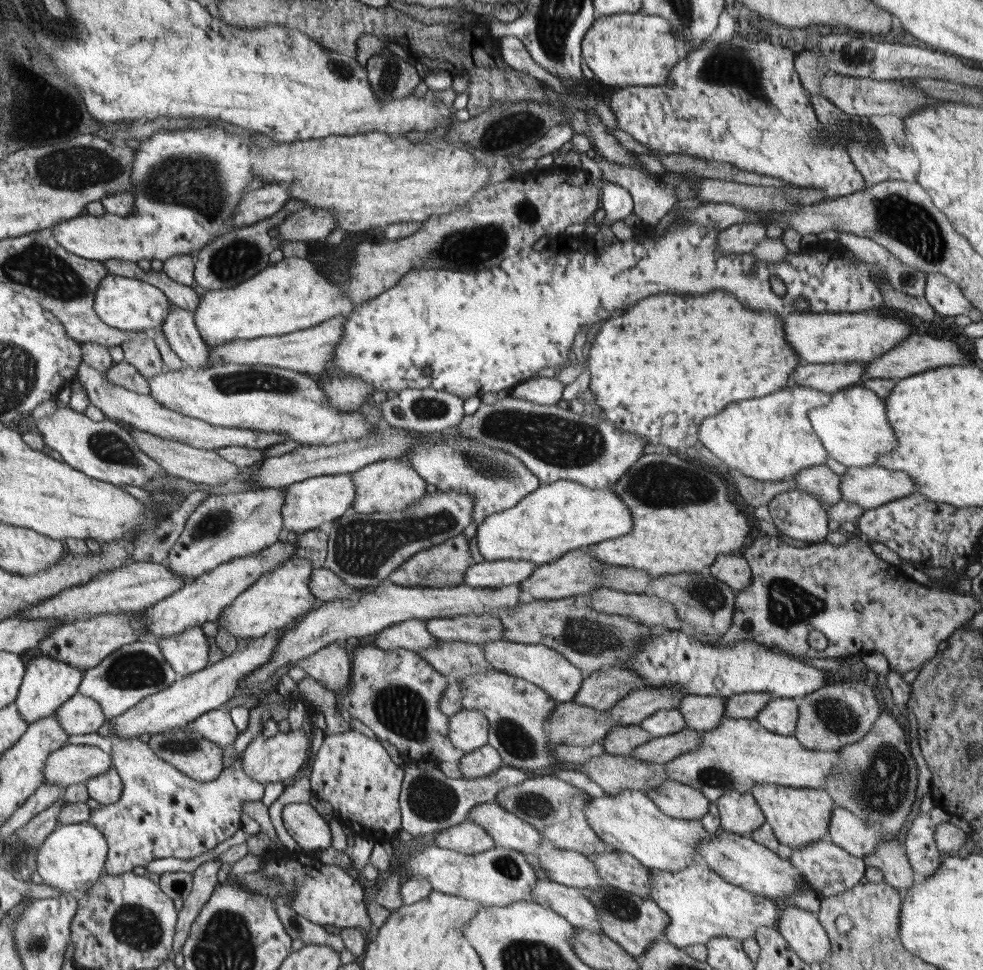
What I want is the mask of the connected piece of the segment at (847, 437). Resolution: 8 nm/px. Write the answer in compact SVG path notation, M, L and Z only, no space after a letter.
M849 386L847 390L837 390L831 394L831 402L809 412L811 426L819 436L827 458L843 464L845 468L865 468L875 466L879 456L889 454L897 448L897 436L887 420L885 402L863 386Z

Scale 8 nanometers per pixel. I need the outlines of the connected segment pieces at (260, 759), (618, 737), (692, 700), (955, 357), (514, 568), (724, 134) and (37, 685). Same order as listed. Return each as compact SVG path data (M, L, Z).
M303 730L287 732L287 734L275 734L273 738L263 740L263 736L257 736L249 742L249 746L243 750L243 760L241 768L245 774L261 784L271 784L271 782L285 782L287 778L293 778L299 768L305 764L309 754L309 742Z
M615 726L601 742L601 748L605 748L605 754L611 756L631 756L637 746L649 742L651 736L641 726Z
M685 696L679 704L679 714L685 718L689 730L715 730L725 718L727 698L723 696Z
M913 334L905 340L901 340L893 350L889 350L887 354L867 362L865 372L863 372L863 380L871 380L871 378L887 378L887 380L901 380L901 378L909 378L913 374L921 374L927 370L935 370L935 368L943 368L943 366L959 366L965 360L965 354L955 346L953 340L945 340L945 338L931 338L931 336L919 336Z
M503 560L503 562L481 562L471 564L465 570L463 586L469 588L505 588L527 580L537 566L525 560Z
M739 28L731 40L719 44L707 40L699 44L697 50L671 68L665 84L627 86L617 90L609 100L609 110L615 116L617 130L625 130L631 138L661 154L687 154L725 162L739 170L779 178L801 190L823 192L829 200L865 190L867 182L851 162L845 146L837 142L819 142L827 130L815 118L809 98L811 96L799 84L799 74L795 72L795 54L789 48L773 46L767 36L753 38Z
M39 654L29 660L29 670L25 672L23 684L19 688L19 694L15 698L15 706L21 714L21 718L29 724L39 722L43 718L53 716L69 698L73 698L79 692L79 686L83 682L83 672L75 666L67 666L65 662L59 662L55 658L47 658L45 654Z

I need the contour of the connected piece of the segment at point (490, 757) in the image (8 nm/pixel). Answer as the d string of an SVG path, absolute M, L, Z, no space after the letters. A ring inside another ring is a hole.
M487 744L467 752L461 762L457 764L461 770L463 780L473 780L473 778L483 778L483 776L491 776L501 768L501 756L495 748L489 748Z

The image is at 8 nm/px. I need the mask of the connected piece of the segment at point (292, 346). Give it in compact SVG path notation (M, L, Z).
M335 316L313 328L299 330L295 334L275 336L275 338L255 338L255 340L233 340L221 346L211 346L211 348L207 346L207 350L219 356L223 360L221 364L261 364L261 366L273 366L283 370L295 370L301 374L319 374L323 372L325 364L333 360L335 346L341 342L345 320L347 316Z

